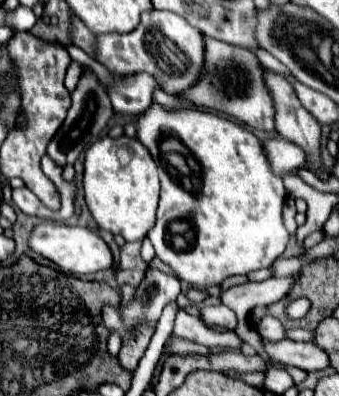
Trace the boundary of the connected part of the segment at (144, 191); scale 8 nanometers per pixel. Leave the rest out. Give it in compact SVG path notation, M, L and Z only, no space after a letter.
M103 136L95 140L85 152L83 190L91 216L99 228L109 230L111 234L121 234L127 242L133 242L143 240L155 226L159 204L157 164L137 138Z

